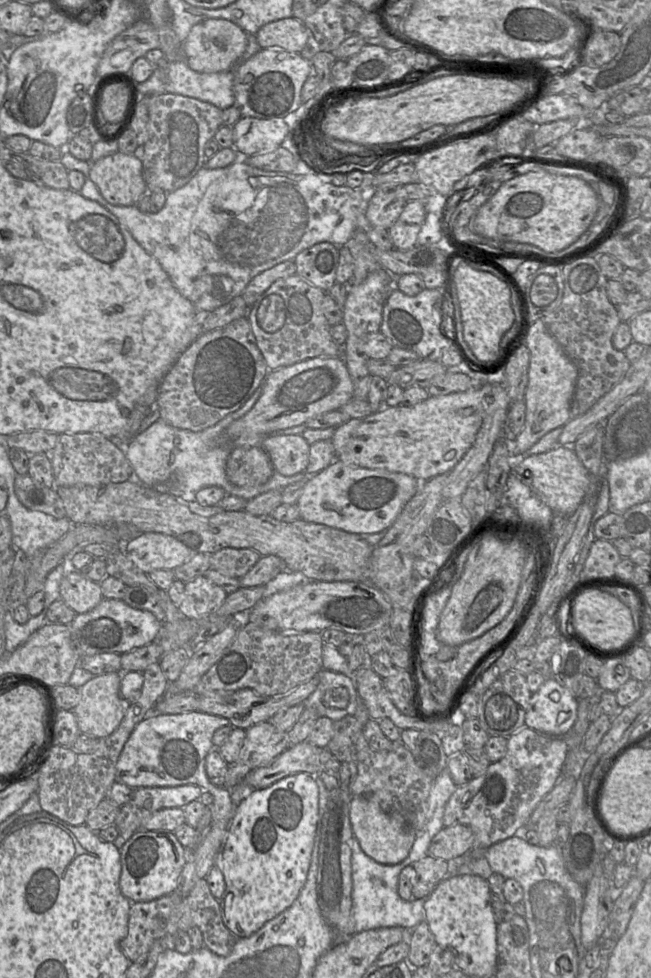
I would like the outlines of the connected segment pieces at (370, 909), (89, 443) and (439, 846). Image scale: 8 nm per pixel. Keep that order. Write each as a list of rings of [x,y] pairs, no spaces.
[[[351,838],[352,867],[352,913],[355,933],[378,928],[401,927],[414,929],[425,920],[424,904],[427,898],[403,900],[398,894],[398,880],[404,864],[381,865],[368,857],[361,849],[357,838]]]
[[[60,434],[50,460],[55,486],[102,486],[134,479],[134,469],[126,454],[101,434]]]
[[[466,825],[444,827],[430,843],[428,855],[449,861],[468,853],[475,847],[473,831]]]

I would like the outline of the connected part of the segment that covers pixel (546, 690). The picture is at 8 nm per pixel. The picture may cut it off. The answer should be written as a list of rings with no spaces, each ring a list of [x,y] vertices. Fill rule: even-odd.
[[[547,678],[531,695],[525,714],[525,726],[547,736],[565,737],[576,722],[577,711],[578,700],[571,692],[554,678]]]

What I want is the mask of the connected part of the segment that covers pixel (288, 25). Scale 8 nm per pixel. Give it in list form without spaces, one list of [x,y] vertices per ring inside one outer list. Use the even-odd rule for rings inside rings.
[[[293,16],[265,24],[255,36],[262,49],[283,48],[293,53],[301,53],[310,42],[310,31]]]

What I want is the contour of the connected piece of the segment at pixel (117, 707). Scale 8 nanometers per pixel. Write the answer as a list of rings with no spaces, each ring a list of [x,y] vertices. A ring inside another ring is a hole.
[[[121,672],[106,673],[93,677],[80,687],[80,701],[73,712],[82,734],[106,738],[118,728],[131,705],[120,693],[121,679]]]

